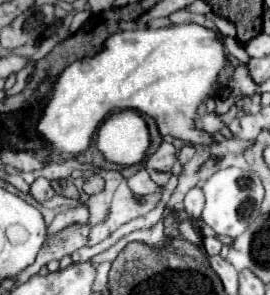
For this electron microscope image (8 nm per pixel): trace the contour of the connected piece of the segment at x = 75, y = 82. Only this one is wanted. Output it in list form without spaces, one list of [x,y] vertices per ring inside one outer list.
[[[195,22],[171,24],[163,28],[139,28],[115,32],[105,40],[101,50],[91,58],[81,58],[69,64],[53,82],[49,100],[45,102],[41,116],[37,120],[37,134],[47,142],[47,154],[35,152],[43,162],[59,164],[81,156],[89,144],[91,136],[99,124],[113,112],[119,110],[139,110],[141,114],[151,116],[157,122],[161,136],[171,134],[173,138],[185,140],[189,144],[211,144],[209,136],[203,136],[195,128],[197,108],[217,92],[217,78],[227,66],[227,48],[225,36],[221,32],[209,30]]]

